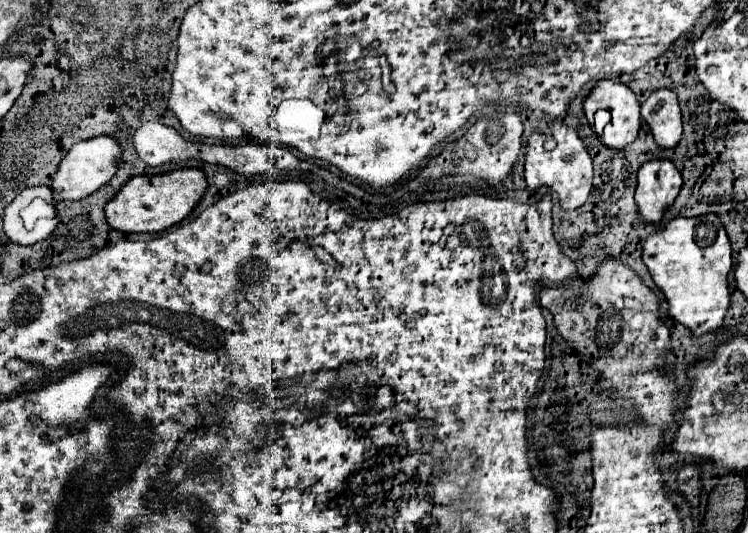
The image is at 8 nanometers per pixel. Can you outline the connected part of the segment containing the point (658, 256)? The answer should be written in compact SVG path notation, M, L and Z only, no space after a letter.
M712 213L700 217L676 217L644 243L642 261L656 287L668 301L668 315L690 329L692 337L712 333L724 323L730 309L728 273L732 269L732 249L724 227Z

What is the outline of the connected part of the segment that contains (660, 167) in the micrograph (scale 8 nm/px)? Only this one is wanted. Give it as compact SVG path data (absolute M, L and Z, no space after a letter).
M654 159L640 167L634 201L646 225L656 225L662 221L666 209L678 197L680 187L680 171L670 159Z

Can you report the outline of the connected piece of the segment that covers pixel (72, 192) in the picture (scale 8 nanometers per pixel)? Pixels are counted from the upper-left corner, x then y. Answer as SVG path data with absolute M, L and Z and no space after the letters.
M104 135L86 139L86 141L80 141L78 145L74 145L64 155L64 159L54 175L54 181L52 181L54 201L80 201L80 199L92 195L96 189L106 185L116 175L120 155L122 155L122 149L120 149L118 141L114 141L112 137L104 137Z

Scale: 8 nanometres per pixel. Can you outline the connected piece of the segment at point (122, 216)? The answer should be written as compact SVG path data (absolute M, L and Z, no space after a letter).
M178 169L164 175L132 177L106 205L106 221L122 233L158 233L180 223L202 199L208 183L200 169Z

